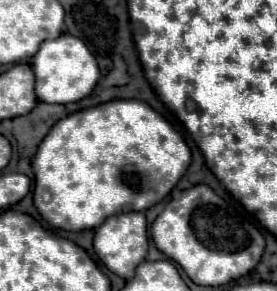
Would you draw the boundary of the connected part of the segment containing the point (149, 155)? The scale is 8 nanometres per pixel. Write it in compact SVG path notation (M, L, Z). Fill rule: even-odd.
M111 100L111 102L105 102L105 104L99 104L99 106L93 106L93 108L85 108L85 110L79 110L75 114L69 114L65 118L61 118L51 130L49 134L41 140L35 156L33 156L33 172L35 172L35 190L33 190L33 204L37 208L37 212L41 214L43 220L47 220L51 226L55 228L61 228L61 230L69 230L69 232L79 232L79 230L89 230L89 228L97 228L105 222L105 218L113 216L113 214L119 214L119 212L131 212L131 210L147 210L151 206L155 206L157 202L161 202L171 190L173 186L179 182L179 178L185 174L187 166L191 162L191 150L189 146L185 144L185 140L181 138L181 134L161 116L157 114L149 104L145 102L139 102L139 100Z

